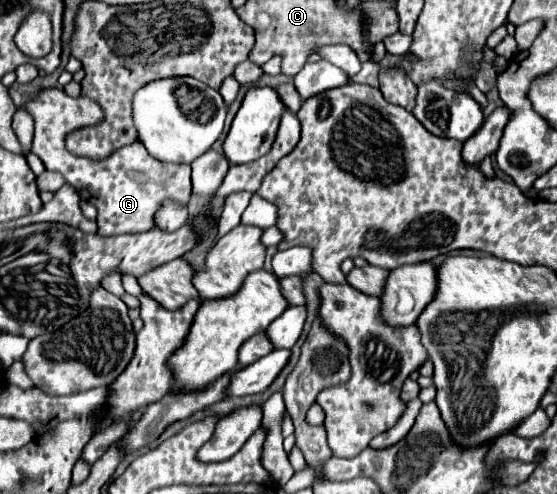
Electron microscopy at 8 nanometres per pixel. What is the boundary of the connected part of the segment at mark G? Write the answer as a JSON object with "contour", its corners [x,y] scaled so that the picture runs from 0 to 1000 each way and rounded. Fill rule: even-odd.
{"contour":[[[79,178],[61,198],[54,198],[39,215],[57,239],[65,255],[57,308],[79,328],[83,344],[104,348],[115,356],[118,372],[129,377],[144,401],[169,413],[176,425],[176,474],[244,474],[266,470],[280,462],[276,433],[291,421],[298,405],[309,405],[323,417],[338,417],[341,409],[341,332],[309,332],[287,328],[266,312],[262,296],[251,283],[212,300],[183,328],[165,328],[158,320],[140,320],[126,312],[115,296],[115,279],[122,267],[144,255],[162,255],[183,243],[180,215],[162,198],[126,198],[108,178]]]}

